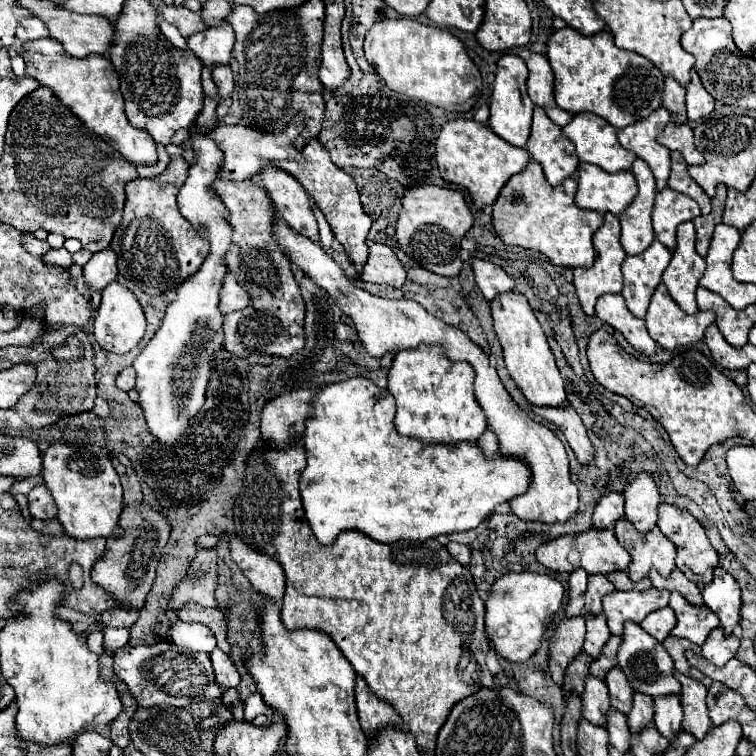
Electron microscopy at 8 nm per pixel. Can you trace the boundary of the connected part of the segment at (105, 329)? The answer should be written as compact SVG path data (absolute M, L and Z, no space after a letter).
M117 281L109 283L101 291L101 305L95 311L95 321L93 321L93 335L99 347L111 353L129 353L141 341L143 331L145 331L145 315L135 295Z

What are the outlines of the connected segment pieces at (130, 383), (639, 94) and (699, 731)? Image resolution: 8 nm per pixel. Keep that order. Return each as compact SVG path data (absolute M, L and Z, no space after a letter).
M127 367L123 369L119 375L117 375L117 387L121 391L129 391L135 387L135 369L133 367Z
M563 27L549 37L547 47L549 47L547 59L555 73L555 101L561 109L565 109L569 113L589 111L589 113L601 115L613 127L623 129L631 123L637 123L639 119L645 119L647 115L651 115L651 111L661 107L663 83L665 83L663 73L647 57L635 55L633 51L627 51L627 49L619 49L613 43L611 31L601 31L597 35L585 37L571 27Z
M675 673L675 677L681 681L681 705L683 705L683 731L695 735L697 739L703 739L707 735L707 731L711 729L711 721L709 721L709 711L705 705L705 697L707 697L707 689L701 681L695 681L687 675Z

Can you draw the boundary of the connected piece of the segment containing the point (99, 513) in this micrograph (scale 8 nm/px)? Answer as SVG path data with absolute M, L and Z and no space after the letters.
M55 443L43 455L43 479L53 493L57 505L57 519L65 533L73 539L87 541L97 537L121 537L119 515L123 509L123 489L119 477L99 445L63 445Z

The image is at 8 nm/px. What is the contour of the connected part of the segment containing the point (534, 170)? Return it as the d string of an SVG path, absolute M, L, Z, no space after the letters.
M537 161L511 177L493 203L493 227L499 239L507 245L519 245L543 253L553 265L561 267L591 267L595 259L593 235L603 225L603 215L597 211L579 209L575 205L577 181L565 179L561 185L551 187Z

